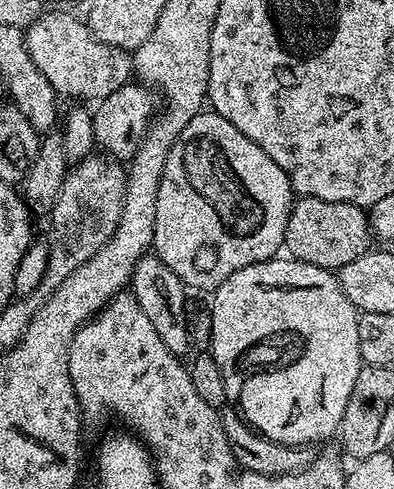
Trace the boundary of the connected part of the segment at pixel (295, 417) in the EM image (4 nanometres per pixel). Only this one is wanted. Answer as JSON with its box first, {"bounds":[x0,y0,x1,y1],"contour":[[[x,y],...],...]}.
{"bounds":[210,257,362,447],"contour":[[[273,257],[261,263],[246,265],[246,269],[238,269],[238,273],[230,273],[230,277],[226,277],[226,281],[222,281],[222,285],[214,288],[214,294],[211,296],[213,299],[210,354],[214,357],[214,361],[218,361],[218,369],[222,369],[222,377],[229,400],[233,404],[240,403],[236,405],[248,426],[256,428],[260,434],[275,443],[281,443],[287,447],[308,447],[313,445],[312,443],[321,442],[320,444],[323,444],[328,441],[323,441],[323,439],[328,439],[331,435],[333,438],[339,432],[340,422],[346,413],[346,401],[350,401],[350,393],[354,393],[354,381],[358,381],[358,373],[362,366],[358,349],[360,315],[355,305],[350,301],[350,297],[346,297],[346,293],[342,293],[342,285],[333,272],[291,257],[280,258]]]}

